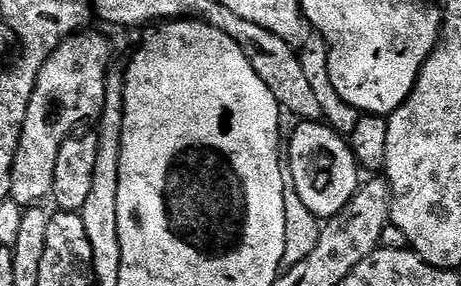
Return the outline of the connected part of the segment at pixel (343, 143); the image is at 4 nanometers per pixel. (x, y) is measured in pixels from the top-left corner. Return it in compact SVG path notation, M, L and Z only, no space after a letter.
M302 121L294 129L294 134L289 134L288 145L290 141L290 157L288 153L288 181L293 185L296 195L300 195L300 199L304 199L304 207L308 207L308 211L312 211L319 219L329 219L335 217L337 213L354 197L360 188L360 180L358 181L358 173L360 174L360 166L354 151L350 148L347 138L342 137L334 129L329 129L329 124L322 121Z

